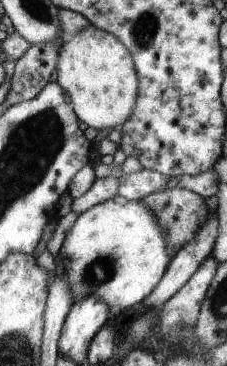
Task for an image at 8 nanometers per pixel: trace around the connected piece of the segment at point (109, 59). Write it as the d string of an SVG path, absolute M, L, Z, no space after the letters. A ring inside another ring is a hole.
M93 24L87 26L87 28L81 28L81 32L77 30L77 34L67 37L62 42L55 69L57 71L57 83L63 88L63 91L67 92L67 98L71 98L71 106L75 108L75 115L78 116L80 122L98 131L107 128L118 129L122 125L126 125L134 107L137 105L141 84L138 80L133 56L127 50L125 44L111 32L99 29Z

